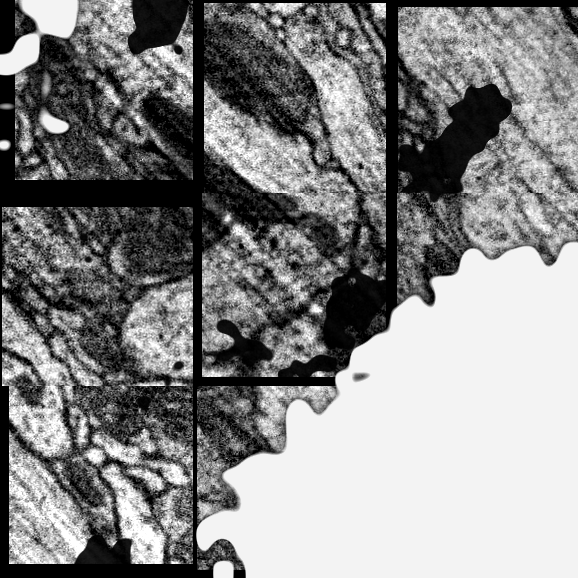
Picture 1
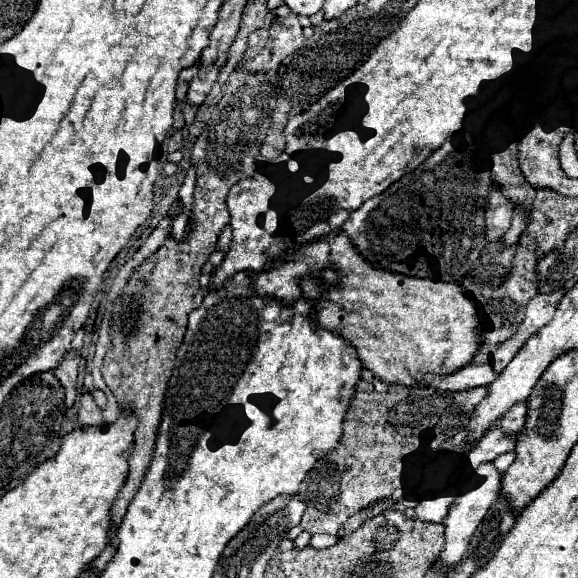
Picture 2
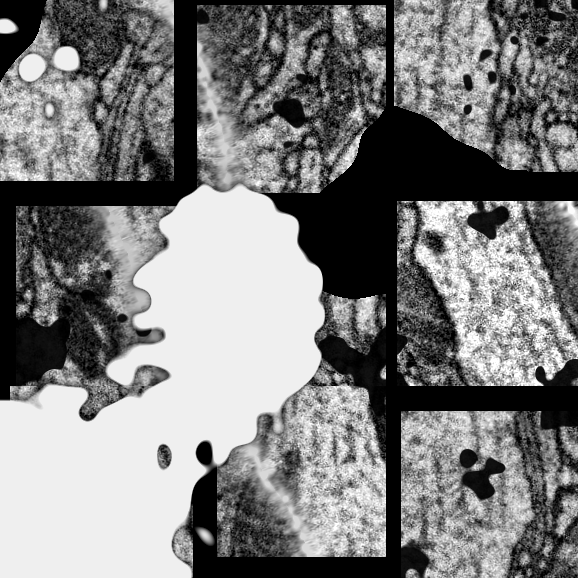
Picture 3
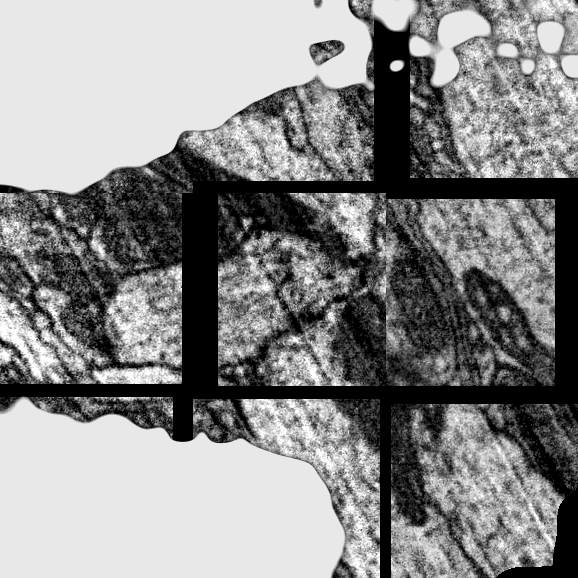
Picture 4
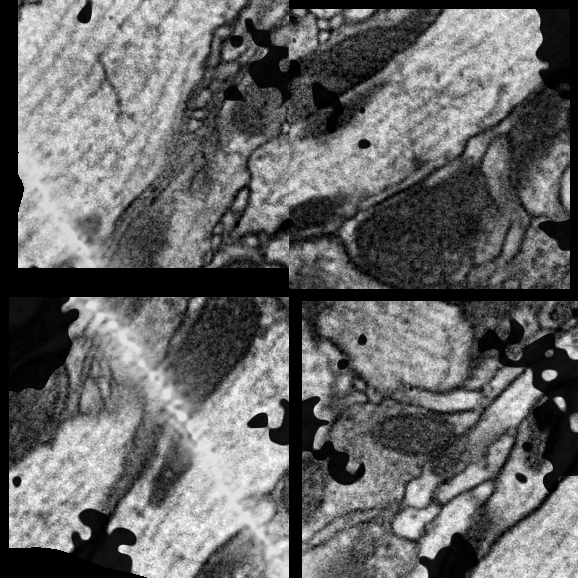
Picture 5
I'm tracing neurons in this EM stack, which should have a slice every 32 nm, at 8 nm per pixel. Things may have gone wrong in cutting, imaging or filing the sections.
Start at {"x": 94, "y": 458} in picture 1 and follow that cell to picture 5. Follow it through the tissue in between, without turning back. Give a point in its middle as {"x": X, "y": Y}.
{"x": 482, "y": 493}

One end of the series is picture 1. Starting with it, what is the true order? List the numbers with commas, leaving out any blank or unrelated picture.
1, 4, 5, 2, 3

